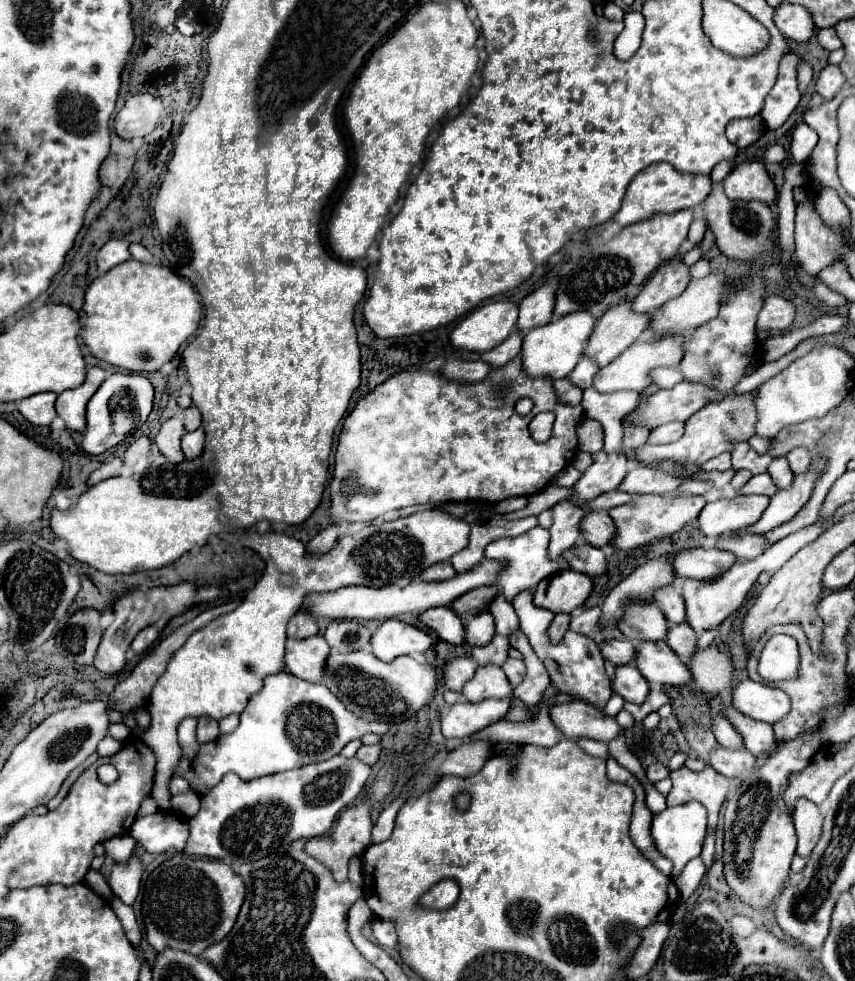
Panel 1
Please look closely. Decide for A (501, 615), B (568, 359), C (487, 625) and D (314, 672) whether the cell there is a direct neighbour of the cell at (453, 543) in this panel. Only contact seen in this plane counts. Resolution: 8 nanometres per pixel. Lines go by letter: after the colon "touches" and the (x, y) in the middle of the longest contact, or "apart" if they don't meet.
A: apart
B: apart
C: apart
D: touches (284, 651)

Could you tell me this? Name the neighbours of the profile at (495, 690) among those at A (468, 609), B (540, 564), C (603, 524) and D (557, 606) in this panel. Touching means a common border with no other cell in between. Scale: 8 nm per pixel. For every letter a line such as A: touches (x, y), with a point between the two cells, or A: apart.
A: apart
B: apart
C: apart
D: apart

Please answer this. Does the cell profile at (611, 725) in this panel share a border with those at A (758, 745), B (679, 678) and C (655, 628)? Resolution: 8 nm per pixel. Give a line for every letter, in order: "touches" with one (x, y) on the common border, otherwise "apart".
A: apart
B: apart
C: apart

